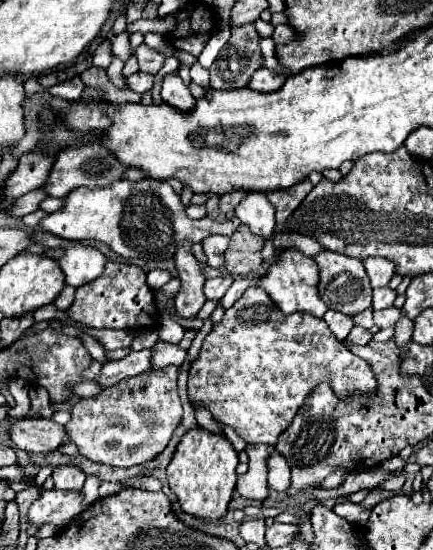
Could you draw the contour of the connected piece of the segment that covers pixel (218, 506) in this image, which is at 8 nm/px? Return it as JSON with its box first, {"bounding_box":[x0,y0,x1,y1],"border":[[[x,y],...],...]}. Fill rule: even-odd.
{"bounding_box":[167,427,237,519],"border":[[[191,427],[179,441],[167,467],[169,487],[177,495],[181,509],[203,519],[223,517],[237,483],[237,463],[237,451],[223,433],[211,433],[203,427]]]}

